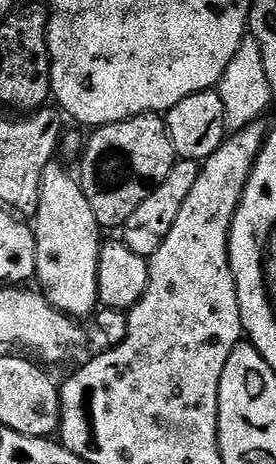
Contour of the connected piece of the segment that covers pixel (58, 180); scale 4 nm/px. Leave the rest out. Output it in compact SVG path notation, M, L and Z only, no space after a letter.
M52 160L43 173L43 191L39 197L39 208L37 219L33 229L37 240L37 282L45 291L51 303L58 307L65 314L83 320L83 317L94 315L99 301L99 252L101 249L101 227L97 216L93 212L91 202L83 191L80 179L75 178L59 163L59 160Z

